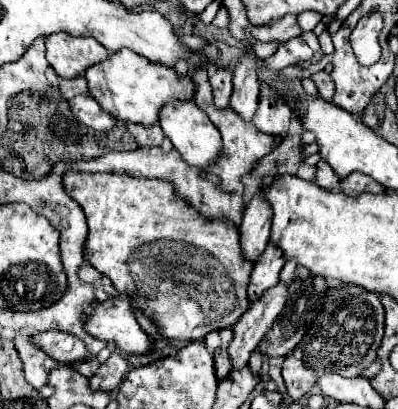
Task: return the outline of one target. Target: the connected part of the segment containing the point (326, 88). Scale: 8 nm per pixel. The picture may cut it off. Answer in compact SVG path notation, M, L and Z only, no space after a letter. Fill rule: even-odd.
M315 72L315 74L311 76L311 80L315 82L319 96L325 98L325 100L331 100L331 96L333 96L333 82L331 82L329 74L327 74L327 72Z

